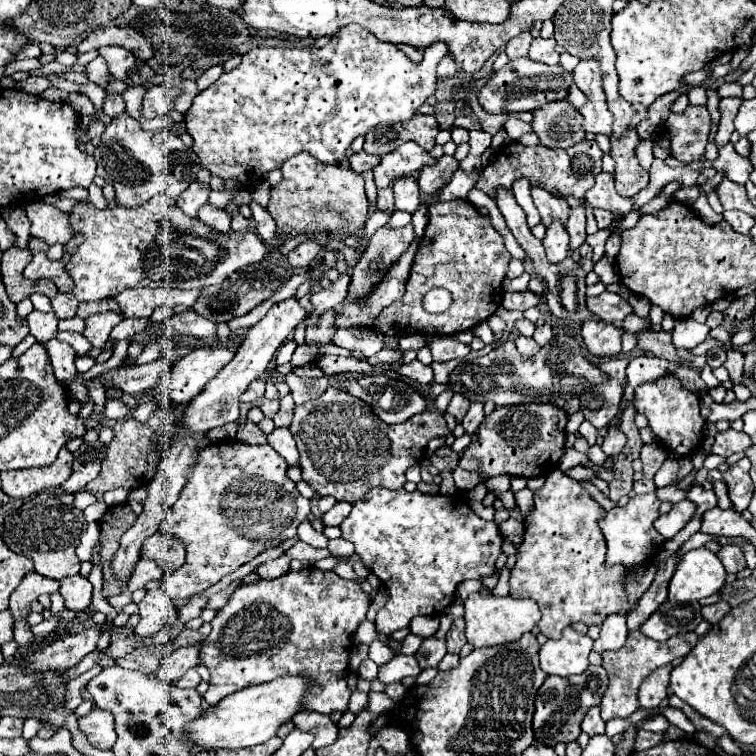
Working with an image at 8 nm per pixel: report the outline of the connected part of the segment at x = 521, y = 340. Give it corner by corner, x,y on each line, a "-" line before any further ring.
517,336
515,344
517,344
517,350
525,356
535,356
541,350
541,346
533,338
525,338
525,336

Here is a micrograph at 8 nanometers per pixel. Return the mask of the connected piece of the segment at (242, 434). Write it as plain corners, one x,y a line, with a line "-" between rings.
249,420
239,426
239,430
237,430
237,440
239,440
239,442
247,442
247,444
265,444
265,442
267,442
265,434
257,428
257,424
253,424
253,422
249,422

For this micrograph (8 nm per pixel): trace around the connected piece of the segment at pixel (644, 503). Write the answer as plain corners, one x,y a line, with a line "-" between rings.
655,492
649,494
635,494
627,506
615,506
611,512
601,518
599,526
607,540
607,564
623,564
623,566
643,566
653,560
655,552
663,546
665,538
653,528
653,520
659,518
659,498

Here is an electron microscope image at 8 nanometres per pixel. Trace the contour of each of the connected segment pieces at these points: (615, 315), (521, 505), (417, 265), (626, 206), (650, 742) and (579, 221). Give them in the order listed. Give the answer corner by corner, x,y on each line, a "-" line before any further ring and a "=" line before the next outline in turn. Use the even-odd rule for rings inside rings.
603,292
599,296
587,298
587,308
605,322
621,322
627,314
633,314
633,308
613,292
=
529,488
515,492
515,502
517,502
517,508
521,510
521,516
527,518
529,512
533,510
533,492
=
469,200
435,202
429,208
429,224
415,254
407,290
401,300
383,308
369,326
351,326
357,336
373,330
383,336
429,334
453,336
487,320
501,304
503,278
509,268
511,254
505,250
503,236
493,228
489,216
483,216
-
431,288
445,288
451,292
451,306
443,314
427,314
421,300
=
601,172
599,176
595,176
595,184
593,184
593,188
587,190
585,200
595,208
603,208
603,210
609,210
609,212
621,214
621,216
635,210
635,206
643,206
643,204
639,204
639,200
635,196
633,198
619,196
615,190
613,174
607,172
=
639,730
637,732
637,738
635,738
635,750
647,750
655,744
659,744
663,740
665,732
661,734
655,734
655,732
645,732
645,730
=
579,200
579,206
571,208
565,228
571,236
571,244
569,244
571,250
577,250
587,238
587,234
585,234
585,200

